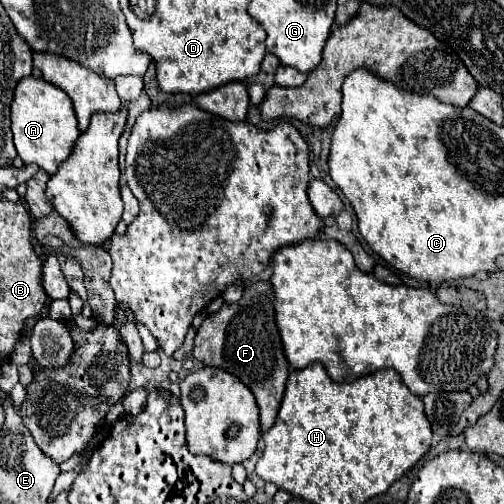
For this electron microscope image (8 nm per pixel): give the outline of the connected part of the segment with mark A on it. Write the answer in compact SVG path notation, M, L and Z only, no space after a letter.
M21 78L11 102L11 130L17 154L25 164L39 164L45 172L55 172L61 162L71 156L73 144L79 138L77 118L73 112L71 98L57 86L43 78Z

